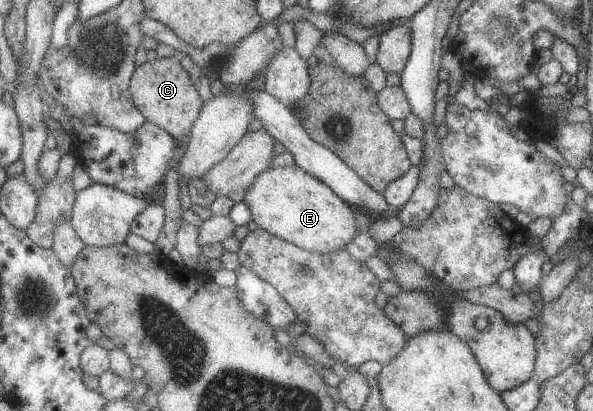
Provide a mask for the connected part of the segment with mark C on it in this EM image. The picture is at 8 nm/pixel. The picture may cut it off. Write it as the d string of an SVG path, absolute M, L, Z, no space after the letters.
M179 54L149 62L142 60L131 79L131 92L136 107L144 112L148 121L163 127L177 140L190 136L194 122L201 116L205 104L191 73L182 65Z

